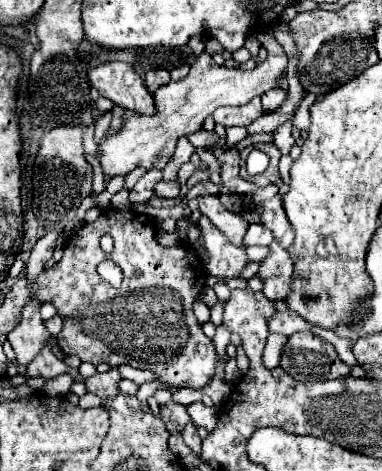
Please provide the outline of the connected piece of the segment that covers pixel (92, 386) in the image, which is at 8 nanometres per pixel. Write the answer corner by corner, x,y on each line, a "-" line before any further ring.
110,368
106,374
94,374
90,378
86,378
86,386
88,392
96,394
100,400
108,400
108,396
116,396
118,390
118,382
122,380
120,372
116,368

